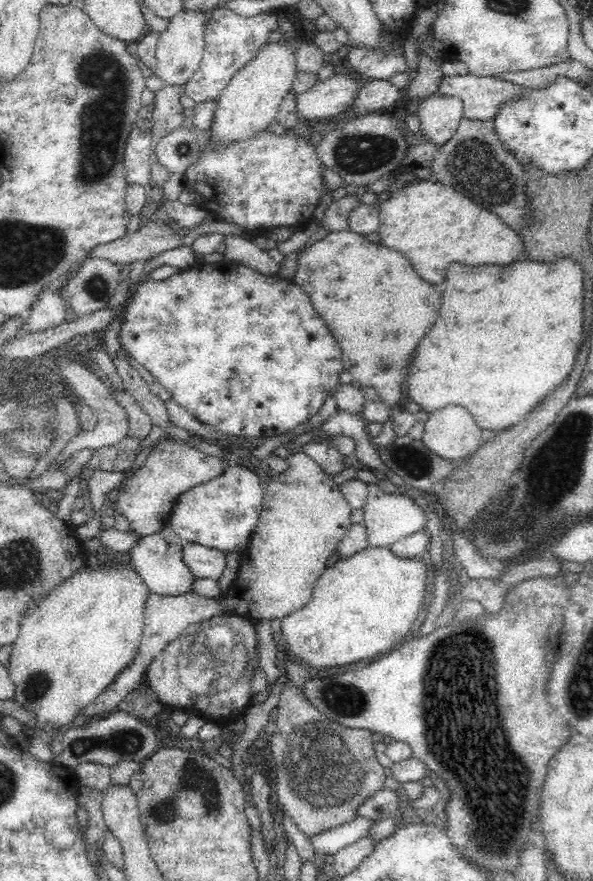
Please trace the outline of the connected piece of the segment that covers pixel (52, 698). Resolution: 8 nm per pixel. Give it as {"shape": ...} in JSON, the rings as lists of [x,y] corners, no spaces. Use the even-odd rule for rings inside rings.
{"shape":[[[87,566],[85,570],[76,571],[72,578],[32,607],[20,624],[19,636],[12,646],[7,666],[10,681],[14,683],[12,700],[33,714],[38,729],[61,733],[78,724],[84,708],[112,684],[113,678],[132,662],[138,652],[145,628],[144,602],[149,588],[132,567],[116,567],[120,569],[101,566],[100,570],[91,570]]]}

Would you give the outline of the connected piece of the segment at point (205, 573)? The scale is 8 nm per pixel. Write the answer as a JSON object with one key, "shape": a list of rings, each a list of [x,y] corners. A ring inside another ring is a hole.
{"shape":[[[184,541],[182,548],[184,565],[197,578],[211,578],[217,580],[222,576],[226,560],[222,551],[211,550],[198,544]]]}

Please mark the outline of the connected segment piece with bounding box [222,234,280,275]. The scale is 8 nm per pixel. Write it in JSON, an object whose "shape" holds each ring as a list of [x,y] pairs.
{"shape":[[[228,234],[224,235],[222,244],[225,246],[226,260],[246,265],[265,275],[270,274],[270,272],[277,272],[278,268],[280,268],[279,263],[276,263],[267,255],[254,240]]]}

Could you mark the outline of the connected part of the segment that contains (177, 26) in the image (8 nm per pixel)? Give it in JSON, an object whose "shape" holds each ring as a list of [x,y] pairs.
{"shape":[[[184,10],[169,20],[168,30],[161,33],[162,36],[160,36],[155,53],[157,67],[154,73],[164,80],[165,84],[183,88],[199,70],[205,50],[203,31],[207,20],[208,15],[203,14],[203,12],[185,12]]]}

